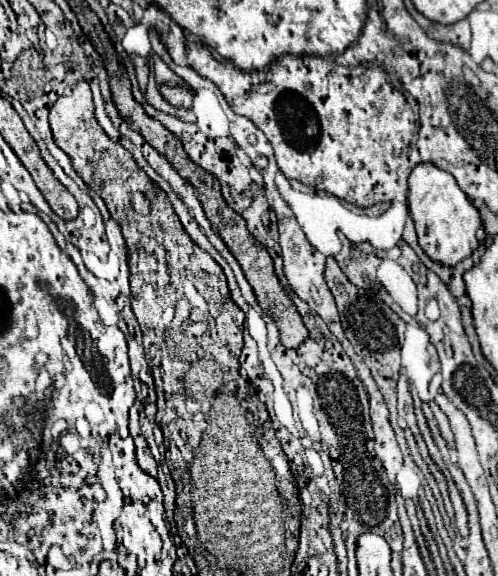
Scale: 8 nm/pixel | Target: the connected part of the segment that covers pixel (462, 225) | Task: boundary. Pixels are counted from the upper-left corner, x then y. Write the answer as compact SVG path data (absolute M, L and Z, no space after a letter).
M422 163L410 173L408 185L408 209L416 225L418 245L424 249L424 253L434 263L440 263L444 267L454 267L462 259L470 257L478 247L476 231L480 229L482 221L472 201L456 185L454 177L430 163Z

